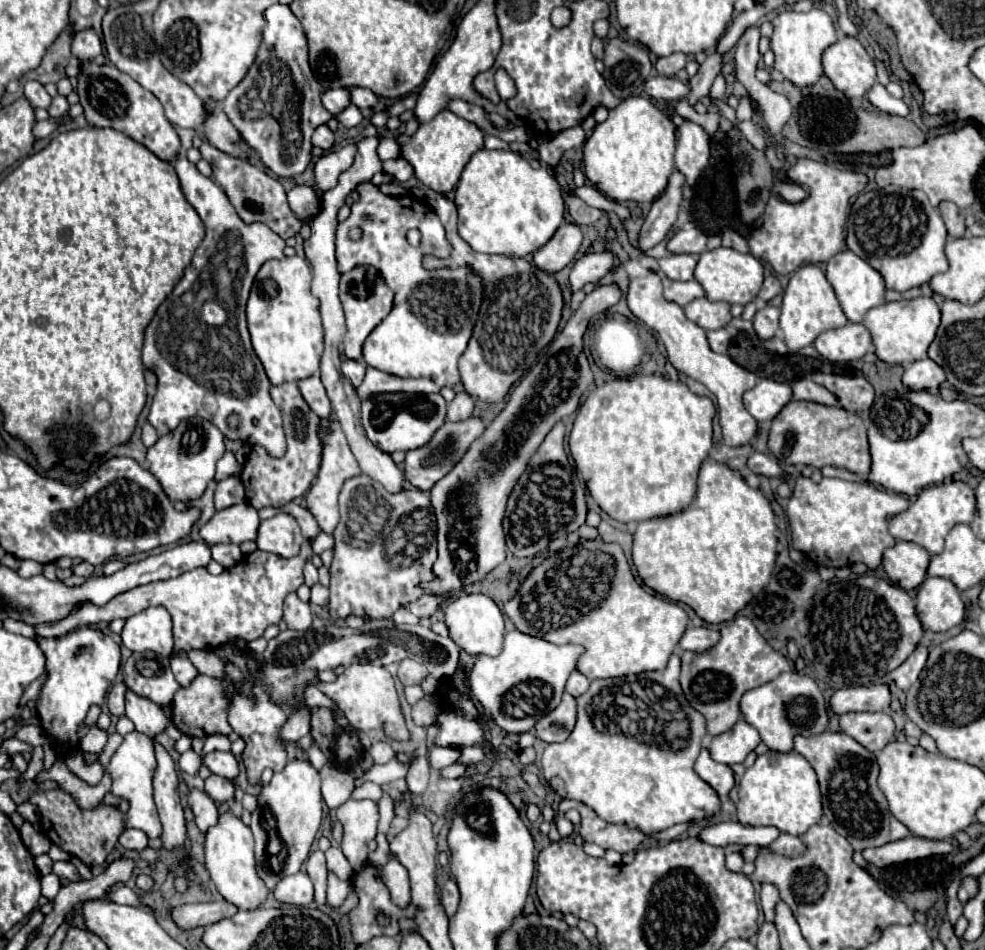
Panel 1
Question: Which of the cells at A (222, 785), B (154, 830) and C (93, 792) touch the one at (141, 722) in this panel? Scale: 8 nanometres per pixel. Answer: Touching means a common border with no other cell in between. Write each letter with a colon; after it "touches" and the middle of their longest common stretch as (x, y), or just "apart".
A: apart
B: touches (144, 733)
C: apart

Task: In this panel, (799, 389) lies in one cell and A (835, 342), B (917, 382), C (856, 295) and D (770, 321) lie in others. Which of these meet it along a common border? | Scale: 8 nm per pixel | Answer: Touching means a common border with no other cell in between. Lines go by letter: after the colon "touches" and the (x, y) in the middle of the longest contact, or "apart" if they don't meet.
A: apart
B: apart
C: apart
D: apart

